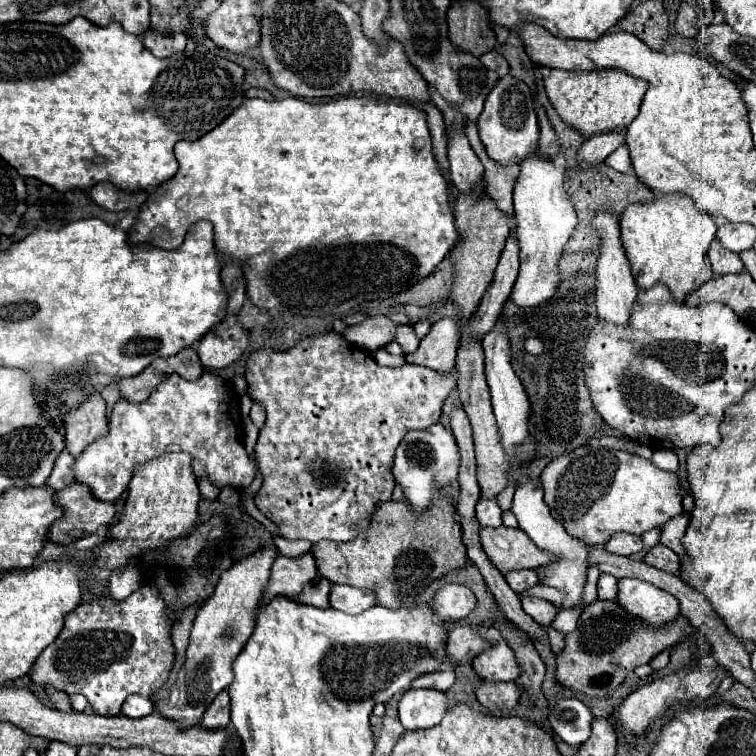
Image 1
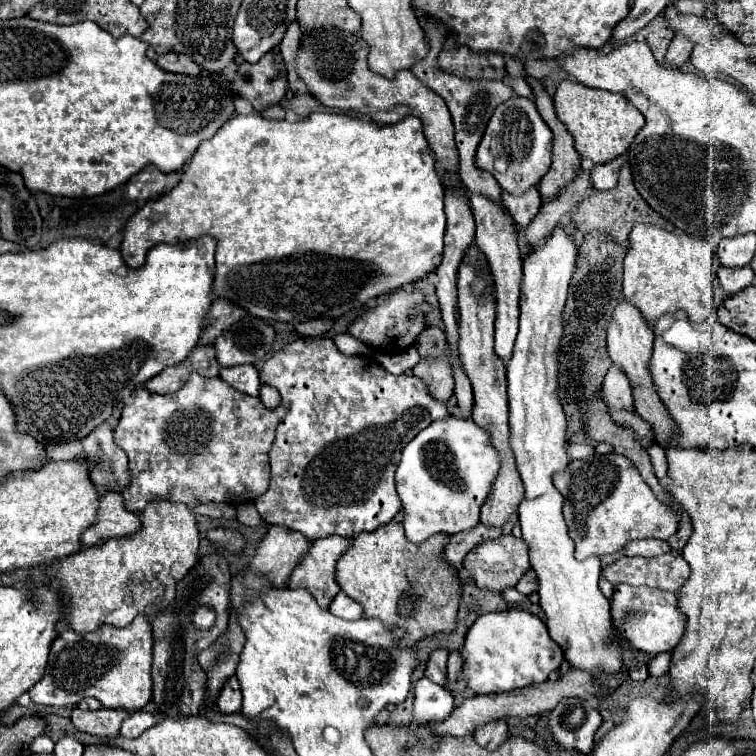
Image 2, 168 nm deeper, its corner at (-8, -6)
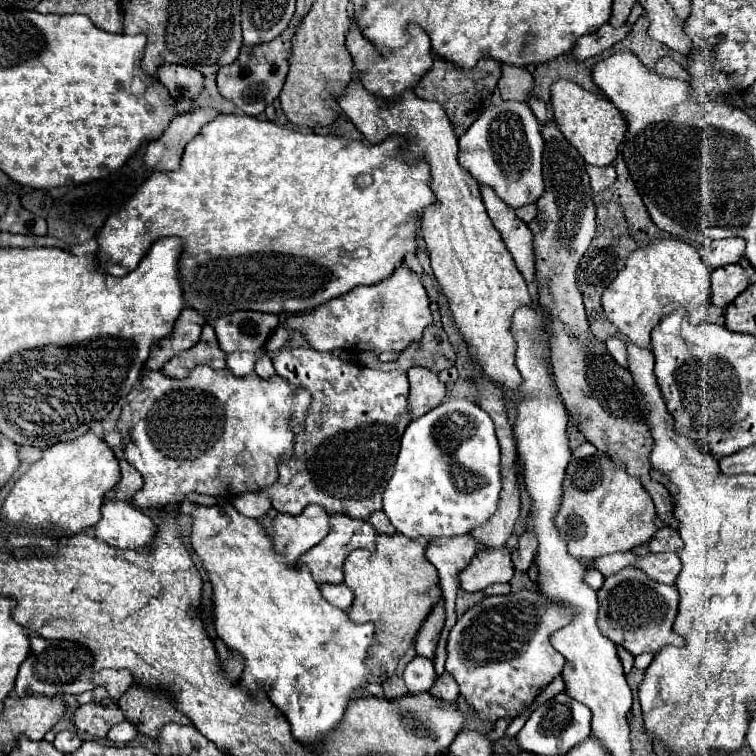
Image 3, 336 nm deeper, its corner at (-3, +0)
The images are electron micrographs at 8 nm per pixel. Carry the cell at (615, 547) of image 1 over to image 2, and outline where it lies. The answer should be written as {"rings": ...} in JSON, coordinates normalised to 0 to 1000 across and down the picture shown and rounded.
{"rings":[[[845,713],[845,716],[835,716],[827,724],[827,734],[832,737],[869,737],[877,731],[885,731],[888,724],[882,721],[882,716],[874,713]]]}

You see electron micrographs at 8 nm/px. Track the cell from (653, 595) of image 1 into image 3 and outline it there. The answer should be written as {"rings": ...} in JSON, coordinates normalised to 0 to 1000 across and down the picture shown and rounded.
{"rings":[[[828,750],[799,766],[799,774],[791,782],[791,798],[791,827],[796,837],[815,853],[831,858],[836,866],[870,864],[878,853],[905,853],[905,843],[889,832],[897,808],[897,782],[892,774],[870,774],[847,753]]]}

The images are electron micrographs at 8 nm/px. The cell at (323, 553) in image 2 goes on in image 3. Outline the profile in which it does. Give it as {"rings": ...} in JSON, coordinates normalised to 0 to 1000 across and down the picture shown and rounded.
{"rings":[[[439,684],[437,687],[437,705],[418,724],[413,724],[410,729],[405,729],[394,739],[392,747],[407,750],[410,758],[413,758],[413,763],[415,763],[415,769],[421,774],[426,774],[426,771],[447,774],[455,766],[455,761],[452,761],[452,745],[460,737],[460,731],[468,729],[468,726],[489,726],[489,729],[495,729],[495,710],[497,710],[497,702],[484,689],[463,689],[460,684]]]}

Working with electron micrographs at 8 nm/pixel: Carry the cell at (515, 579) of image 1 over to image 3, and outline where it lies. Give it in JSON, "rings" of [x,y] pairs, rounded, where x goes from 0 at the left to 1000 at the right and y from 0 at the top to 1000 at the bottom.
{"rings":[[[693,705],[677,729],[677,745],[680,745],[683,755],[696,758],[701,753],[704,742],[706,742],[706,710],[701,710],[701,705]]]}

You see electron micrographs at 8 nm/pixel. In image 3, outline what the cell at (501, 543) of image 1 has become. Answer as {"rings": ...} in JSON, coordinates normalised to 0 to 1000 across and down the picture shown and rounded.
{"rings":[[[669,724],[659,726],[635,726],[622,747],[606,758],[608,776],[614,782],[640,782],[653,771],[672,771],[680,761],[680,747],[675,729]]]}

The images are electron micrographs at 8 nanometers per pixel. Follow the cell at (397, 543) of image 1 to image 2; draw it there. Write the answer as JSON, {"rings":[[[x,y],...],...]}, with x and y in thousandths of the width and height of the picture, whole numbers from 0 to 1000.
{"rings":[[[512,692],[512,694],[507,694],[507,697],[501,697],[501,700],[491,702],[491,705],[480,705],[480,708],[472,708],[472,710],[467,713],[464,726],[446,742],[446,771],[448,771],[448,776],[451,776],[454,784],[459,784],[464,792],[470,792],[470,795],[480,803],[480,816],[485,816],[485,819],[504,819],[507,824],[512,824],[512,829],[528,829],[528,832],[533,832],[536,840],[528,843],[528,853],[530,853],[530,856],[546,856],[546,853],[549,853],[552,848],[557,848],[560,843],[573,840],[573,837],[581,837],[581,835],[597,837],[597,835],[602,832],[604,803],[607,803],[607,795],[610,795],[610,769],[607,769],[602,753],[594,750],[591,742],[586,745],[586,724],[591,721],[591,716],[594,716],[594,708],[581,705],[581,708],[573,708],[573,710],[567,710],[565,716],[560,716],[560,718],[554,718],[554,721],[544,721],[544,718],[538,718],[538,713],[536,713],[536,702],[533,702],[530,692]]]}

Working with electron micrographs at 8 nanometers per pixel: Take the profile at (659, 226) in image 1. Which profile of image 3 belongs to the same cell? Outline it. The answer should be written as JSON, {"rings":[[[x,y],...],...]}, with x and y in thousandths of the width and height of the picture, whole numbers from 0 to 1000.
{"rings":[[[868,316],[854,327],[833,335],[828,353],[815,364],[802,388],[796,406],[804,422],[823,443],[847,459],[860,462],[860,438],[876,419],[894,409],[910,411],[913,427],[929,427],[939,403],[939,358],[931,351],[923,329],[899,316]]]}

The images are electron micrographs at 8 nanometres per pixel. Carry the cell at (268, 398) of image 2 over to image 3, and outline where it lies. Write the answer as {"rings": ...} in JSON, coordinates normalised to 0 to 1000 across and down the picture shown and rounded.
{"rings":[[[347,470],[341,478],[339,478],[339,485],[336,485],[339,496],[347,499],[347,501],[357,501],[362,496],[362,485],[360,485],[360,478],[354,470]]]}

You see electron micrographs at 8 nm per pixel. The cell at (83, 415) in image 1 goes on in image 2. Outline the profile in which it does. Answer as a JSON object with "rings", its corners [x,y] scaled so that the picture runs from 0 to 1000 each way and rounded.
{"rings":[[[134,560],[110,581],[107,604],[131,604],[134,615],[120,623],[120,636],[136,649],[163,649],[171,644],[173,623],[168,602],[152,589],[149,570],[142,560]]]}

